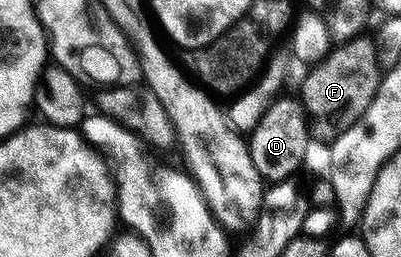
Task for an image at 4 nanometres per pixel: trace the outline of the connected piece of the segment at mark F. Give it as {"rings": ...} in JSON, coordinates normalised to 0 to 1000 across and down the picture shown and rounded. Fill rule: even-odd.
{"rings":[[[898,140],[843,167],[823,210],[763,284],[756,339],[741,366],[756,424],[766,432],[773,533],[798,537],[808,560],[823,560],[840,529],[850,529],[850,514],[860,514],[860,498],[890,482],[910,420],[920,420],[945,339],[950,261],[933,160],[923,144]]]}

